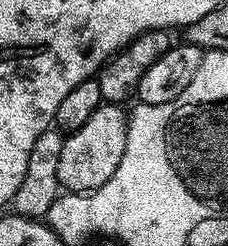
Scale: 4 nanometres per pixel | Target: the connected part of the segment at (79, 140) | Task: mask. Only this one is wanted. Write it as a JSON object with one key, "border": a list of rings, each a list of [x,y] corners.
{"border":[[[102,104],[95,108],[87,122],[78,130],[64,135],[65,143],[59,152],[59,180],[66,191],[74,194],[87,194],[97,190],[119,168],[119,160],[125,155],[127,142],[127,114],[117,104]]]}

